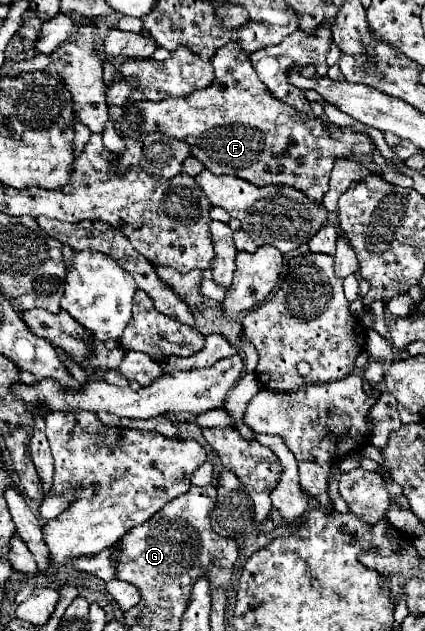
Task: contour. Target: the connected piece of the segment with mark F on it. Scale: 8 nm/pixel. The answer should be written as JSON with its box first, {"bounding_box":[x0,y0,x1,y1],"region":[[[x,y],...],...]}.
{"bounding_box":[132,42,374,202],"region":[[[228,42],[220,52],[216,50],[212,66],[216,78],[208,88],[200,88],[184,98],[132,102],[142,118],[138,132],[162,132],[184,140],[190,144],[190,154],[214,174],[238,176],[256,186],[292,186],[312,202],[320,202],[328,192],[334,158],[348,154],[346,138],[350,138],[352,156],[372,154],[374,144],[366,134],[338,126],[326,126],[324,132],[318,118],[302,118],[296,108],[274,98],[238,42]]]}

